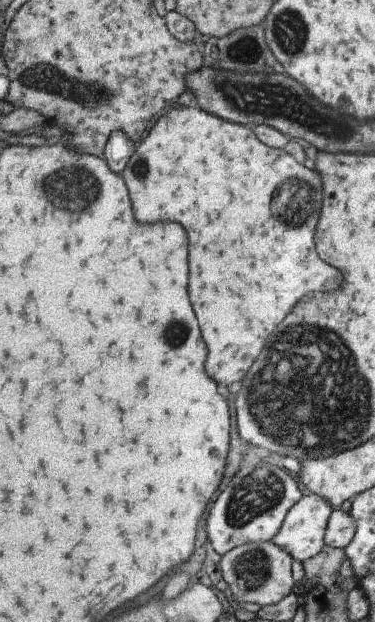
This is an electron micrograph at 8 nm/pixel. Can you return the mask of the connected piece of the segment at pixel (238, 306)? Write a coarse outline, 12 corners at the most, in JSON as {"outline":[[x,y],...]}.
{"outline":[[197,107],[121,175],[187,233],[205,373],[239,385],[299,297],[319,177]]}

